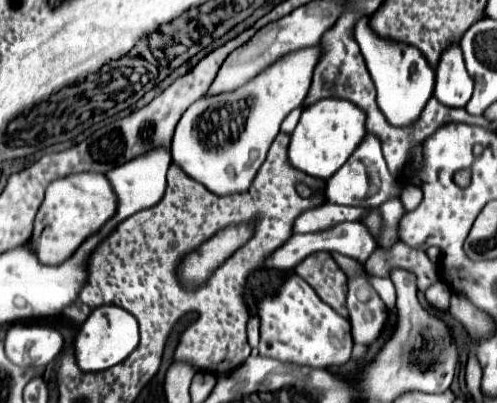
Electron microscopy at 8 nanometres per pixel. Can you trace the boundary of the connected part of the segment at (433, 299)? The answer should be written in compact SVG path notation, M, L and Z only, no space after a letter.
M442 281L434 283L426 291L426 301L428 301L428 305L436 307L438 311L448 311L448 307L450 307L450 289L448 289L448 285L442 283Z

